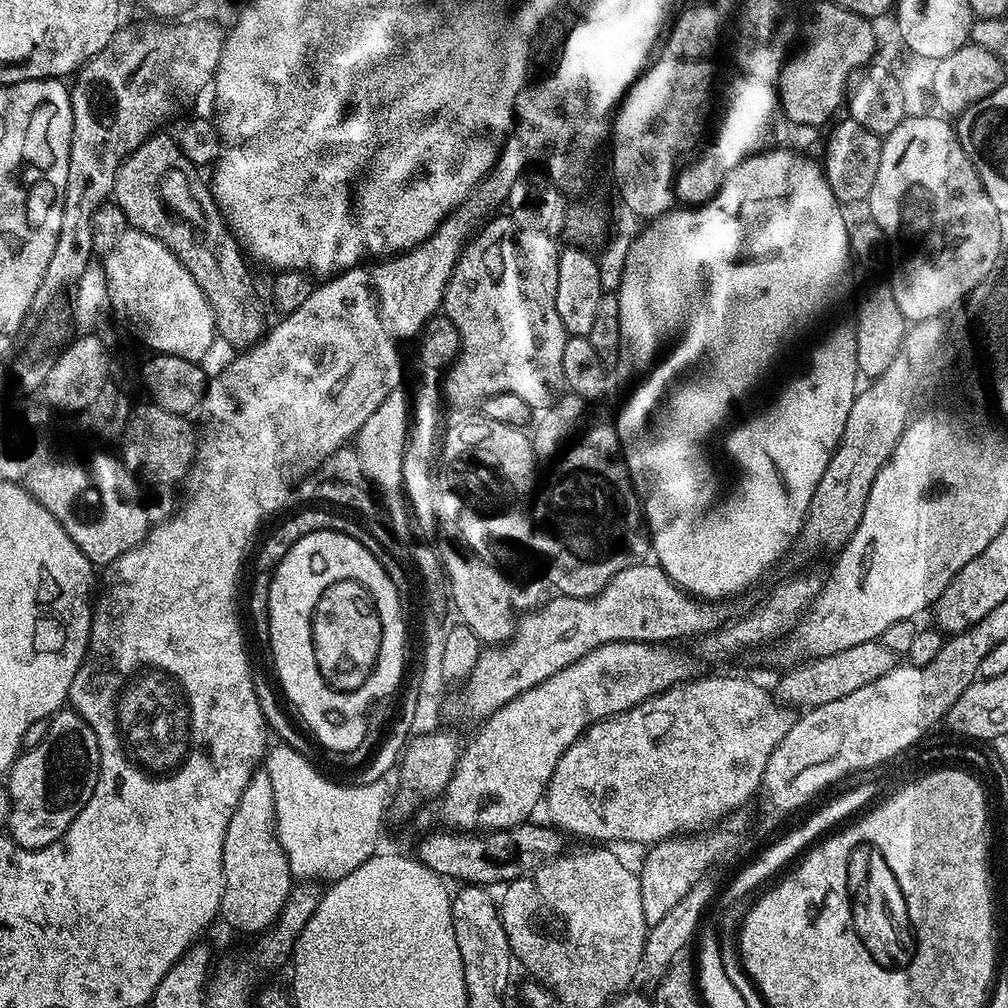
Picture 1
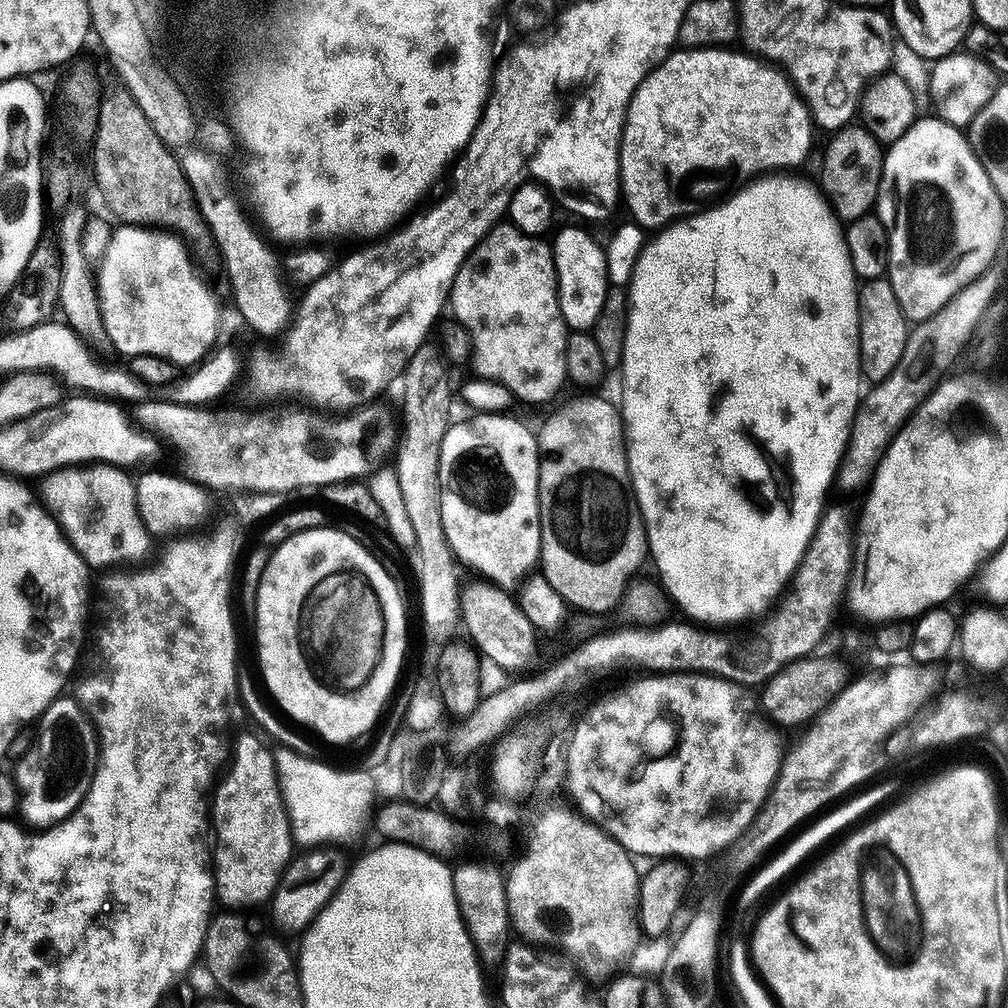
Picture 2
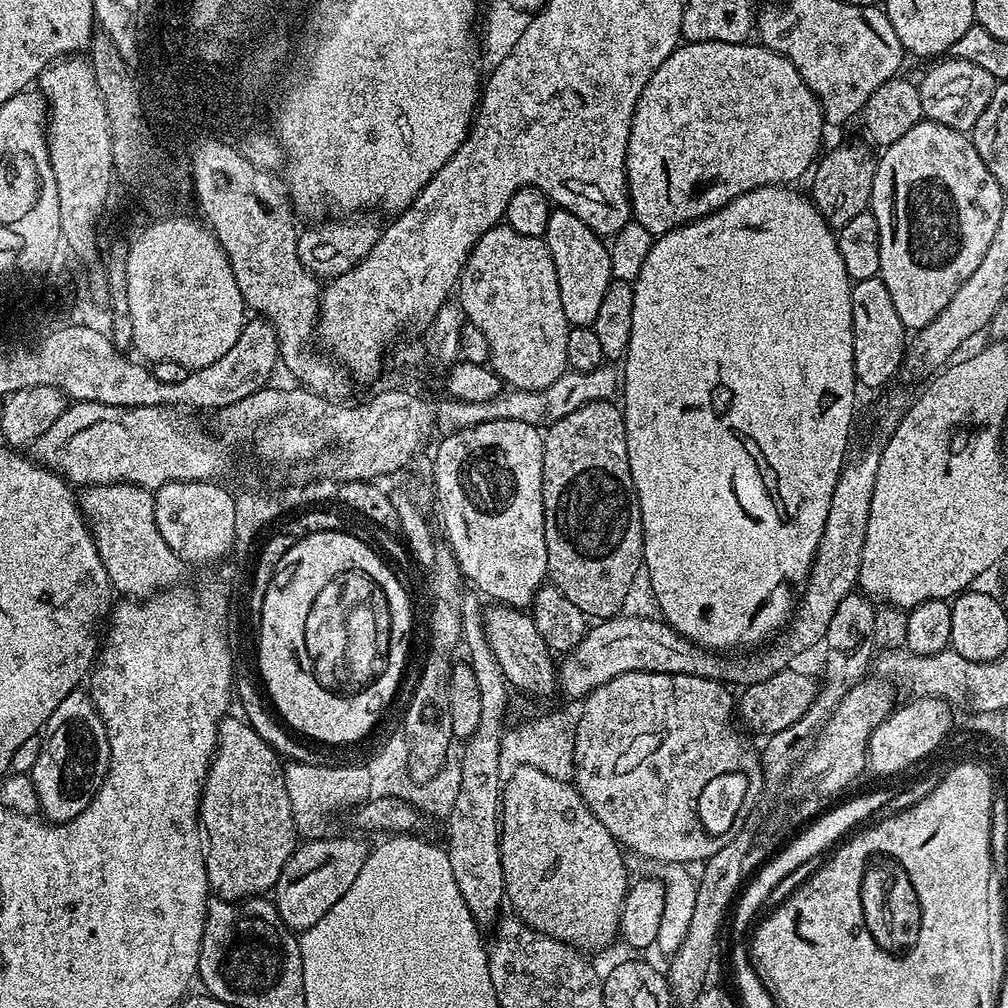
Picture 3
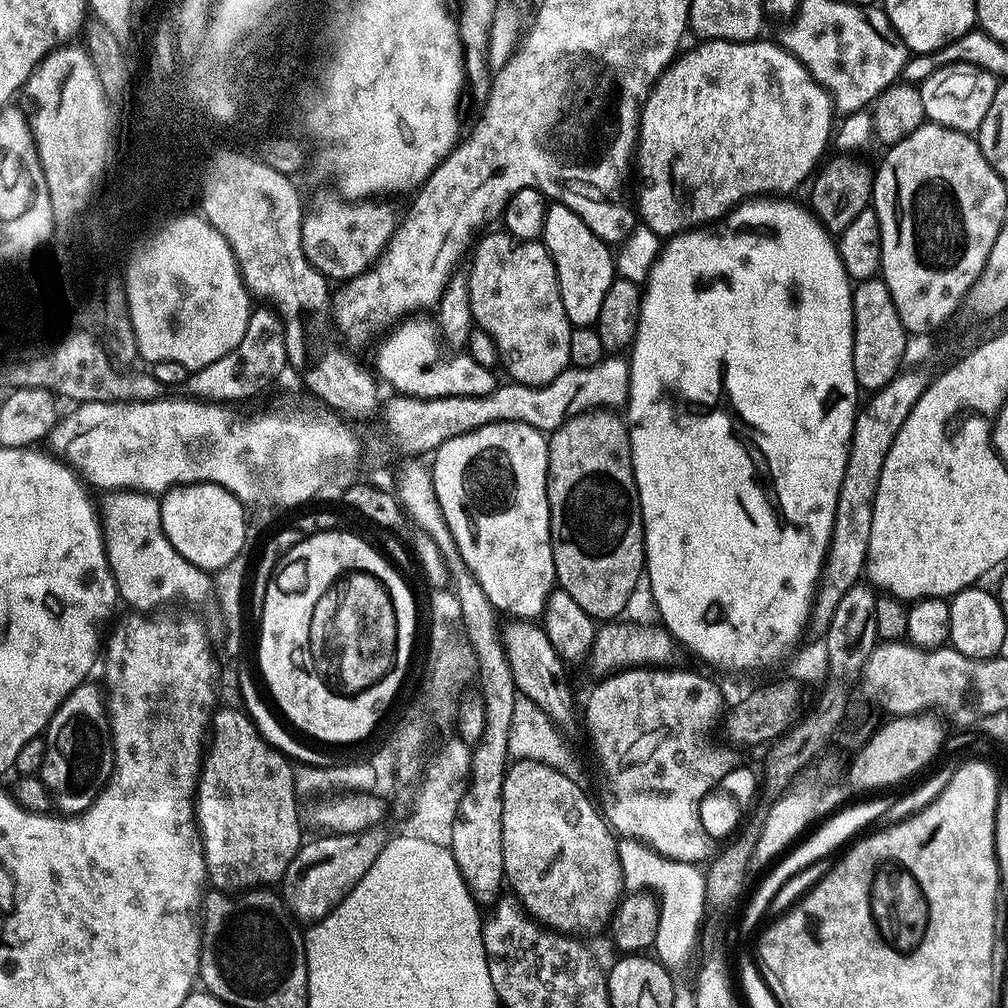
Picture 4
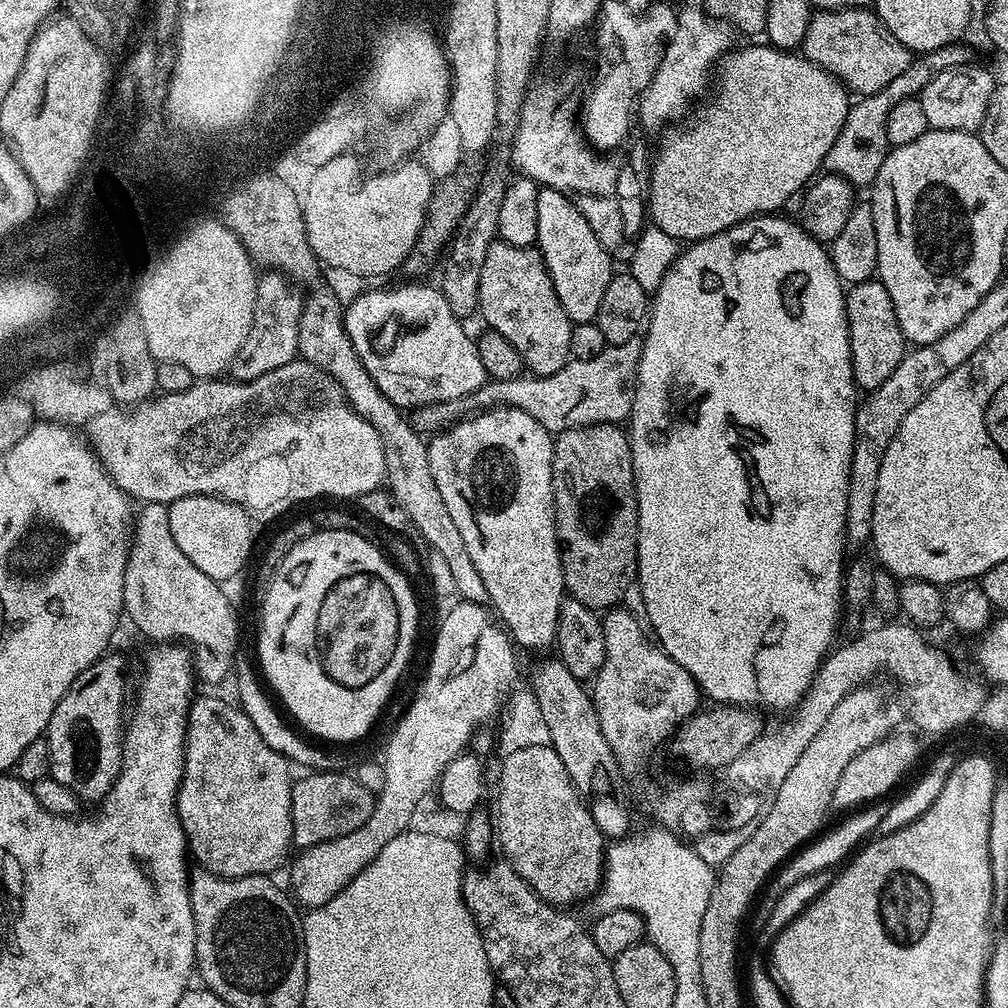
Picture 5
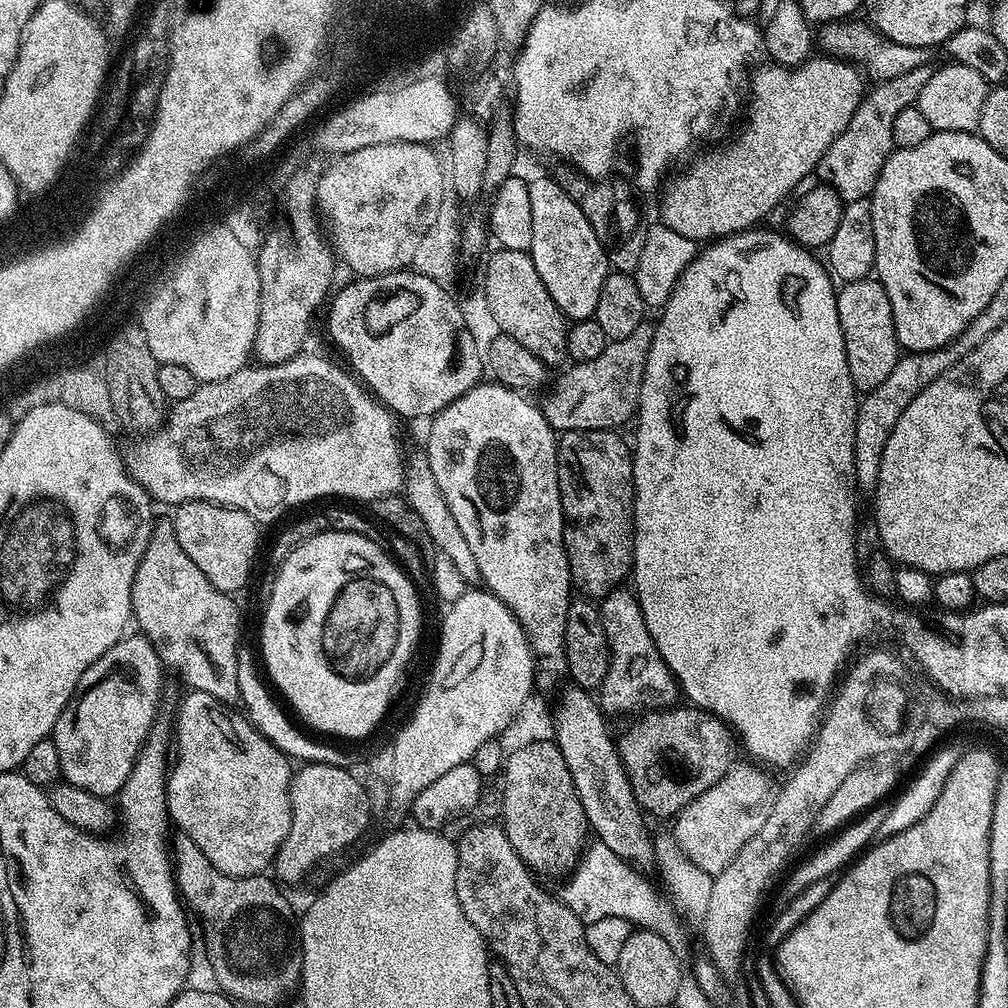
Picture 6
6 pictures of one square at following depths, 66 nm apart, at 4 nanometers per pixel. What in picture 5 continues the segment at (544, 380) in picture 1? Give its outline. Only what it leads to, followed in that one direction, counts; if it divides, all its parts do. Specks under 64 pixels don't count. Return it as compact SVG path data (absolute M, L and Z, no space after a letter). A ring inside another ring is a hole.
M496 238L482 265L477 294L478 312L484 315L484 324L502 334L520 351L523 367L531 375L558 374L558 370L568 364L572 355L570 334L573 323L566 310L562 310L562 302L558 302L558 294L554 294L554 282L544 265L544 257L535 247L510 246Z

